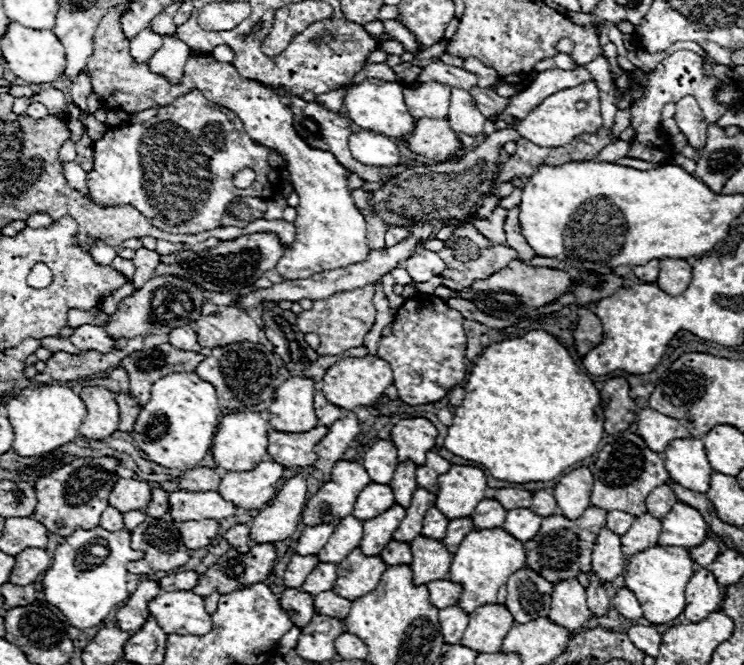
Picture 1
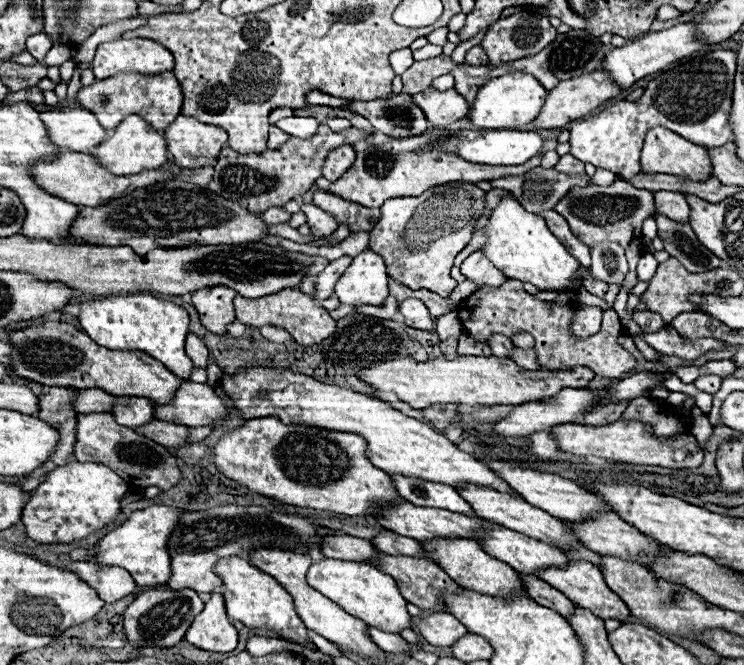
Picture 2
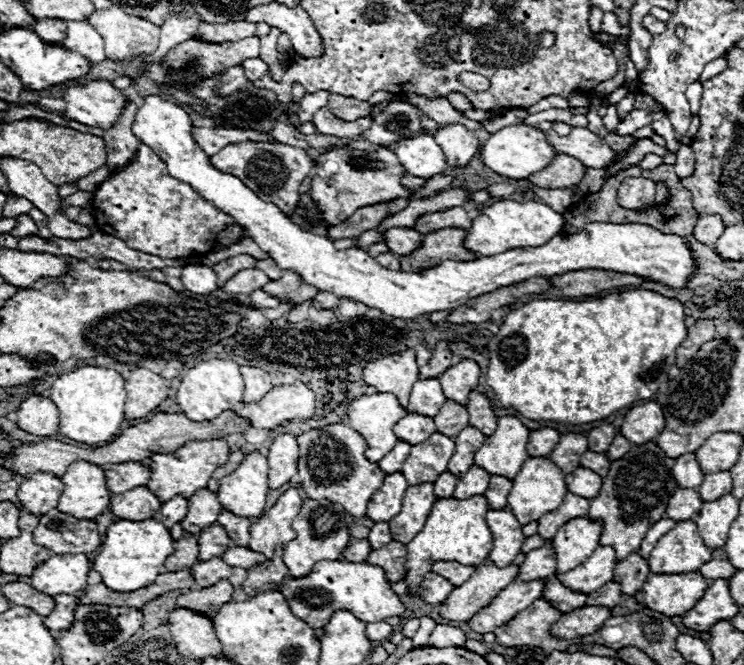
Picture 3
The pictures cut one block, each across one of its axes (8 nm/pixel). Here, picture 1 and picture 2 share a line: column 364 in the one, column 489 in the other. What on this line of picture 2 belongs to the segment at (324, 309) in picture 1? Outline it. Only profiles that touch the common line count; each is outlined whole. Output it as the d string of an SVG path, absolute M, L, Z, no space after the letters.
M508 280L508 282L504 282L504 286L498 286L498 288L494 288L494 286L484 286L484 290L480 288L478 292L470 294L468 300L462 300L458 316L460 316L460 322L462 322L464 330L468 334L472 334L480 342L488 342L488 336L496 334L496 332L504 334L504 336L512 336L512 334L516 334L520 330L532 334L536 338L536 354L538 354L540 366L546 368L546 370L548 368L550 370L568 368L568 366L588 366L588 368L592 368L596 374L600 374L604 378L620 378L626 372L634 370L634 366L636 366L636 358L618 344L618 336L622 334L622 324L620 324L618 314L614 310L606 310L604 312L604 316L602 316L602 330L598 334L594 334L594 336L590 336L586 340L578 340L578 338L574 338L568 332L568 326L570 326L570 320L572 320L572 308L570 306L556 306L552 302L536 300L532 294L524 292L520 280Z

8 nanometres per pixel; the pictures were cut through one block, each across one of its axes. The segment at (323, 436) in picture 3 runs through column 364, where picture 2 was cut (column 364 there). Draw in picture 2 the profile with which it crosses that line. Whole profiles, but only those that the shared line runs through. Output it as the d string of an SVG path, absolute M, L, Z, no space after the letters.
M262 416L226 430L212 450L212 462L220 474L266 498L344 516L366 516L370 506L376 508L398 496L388 474L368 464L364 452L366 442L356 434L282 424L278 416Z

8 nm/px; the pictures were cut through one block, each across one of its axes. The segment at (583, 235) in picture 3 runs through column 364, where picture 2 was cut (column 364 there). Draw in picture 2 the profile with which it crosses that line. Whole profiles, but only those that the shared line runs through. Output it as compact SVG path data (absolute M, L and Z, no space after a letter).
M364 250L358 254L348 270L340 276L334 292L340 304L346 306L378 306L388 298L388 274L384 260L372 252Z

